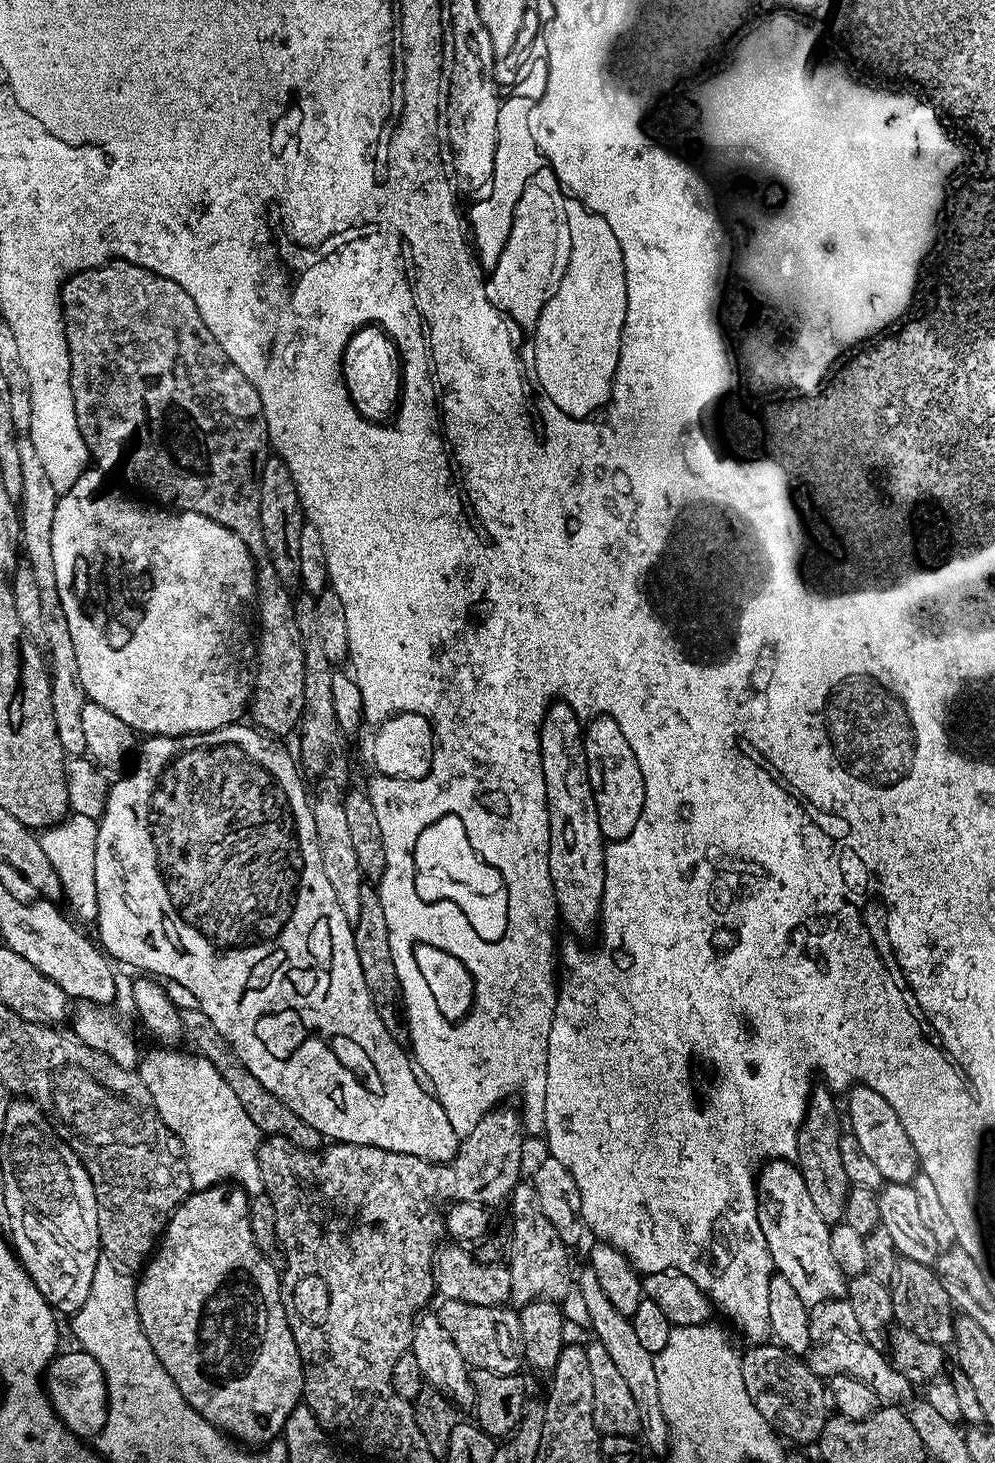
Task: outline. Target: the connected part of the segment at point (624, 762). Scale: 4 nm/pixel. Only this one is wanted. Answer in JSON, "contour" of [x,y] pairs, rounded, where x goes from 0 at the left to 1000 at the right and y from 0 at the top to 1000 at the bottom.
{"contour":[[[599,488],[594,491],[596,492],[590,493],[587,499],[587,512],[593,529],[593,537],[597,543],[597,551],[601,554],[601,565],[608,575],[627,574],[635,571],[637,564],[645,556],[645,551],[651,546],[651,537],[645,532],[645,526],[641,524],[641,518],[633,507],[629,507],[629,502],[625,502],[625,496],[621,496],[621,494],[617,494],[615,489]]]}

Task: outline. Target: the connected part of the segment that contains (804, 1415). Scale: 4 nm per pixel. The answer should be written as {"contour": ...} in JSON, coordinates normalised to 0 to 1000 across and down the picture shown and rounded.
{"contour":[[[790,921],[780,923],[780,931],[772,931],[770,949],[758,953],[758,961],[766,969],[789,985],[797,984],[800,987],[812,987],[823,985],[824,978],[834,967],[834,957],[830,954],[830,946],[825,941],[813,936],[811,932],[803,926]]]}

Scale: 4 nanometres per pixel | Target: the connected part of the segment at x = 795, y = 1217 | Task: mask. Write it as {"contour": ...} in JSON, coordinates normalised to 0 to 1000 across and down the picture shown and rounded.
{"contour":[[[795,792],[774,793],[759,802],[759,805],[762,838],[765,839],[765,843],[768,844],[770,852],[774,854],[776,867],[783,871],[788,872],[790,876],[794,876],[794,879],[798,879],[802,887],[806,887],[806,890],[810,892],[819,893],[819,891],[826,891],[827,889],[836,890],[847,887],[850,883],[850,873],[835,857],[834,838],[826,834],[822,828],[818,827],[817,820],[810,813],[810,808],[807,807],[801,796]]]}

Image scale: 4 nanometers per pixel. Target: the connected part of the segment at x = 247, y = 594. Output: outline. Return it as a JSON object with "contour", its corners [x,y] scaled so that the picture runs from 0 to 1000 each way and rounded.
{"contour":[[[99,321],[81,322],[80,326],[74,329],[74,332],[70,332],[70,335],[66,335],[57,341],[56,348],[54,349],[54,362],[50,365],[50,373],[54,376],[54,395],[58,401],[58,409],[62,411],[62,420],[66,420],[66,428],[70,428],[70,439],[74,439],[74,450],[78,450],[78,463],[80,468],[84,470],[84,475],[91,481],[103,483],[107,485],[111,485],[111,488],[116,488],[118,491],[123,491],[123,494],[127,494],[127,496],[131,496],[134,501],[148,502],[149,503],[188,503],[190,500],[210,500],[211,499],[219,499],[226,495],[236,495],[242,491],[241,489],[246,489],[247,485],[251,481],[253,474],[253,468],[251,467],[251,454],[245,450],[251,448],[251,435],[249,437],[249,427],[245,424],[245,418],[250,418],[251,414],[254,412],[257,406],[257,386],[253,384],[251,376],[243,370],[243,368],[239,368],[239,365],[235,365],[227,360],[223,360],[219,357],[215,357],[211,354],[207,354],[198,350],[183,350],[180,349],[170,349],[165,346],[153,346],[157,347],[148,347],[145,344],[140,344],[137,342],[132,342],[129,339],[124,339],[121,336],[112,336],[105,332],[107,328],[106,323]]]}

